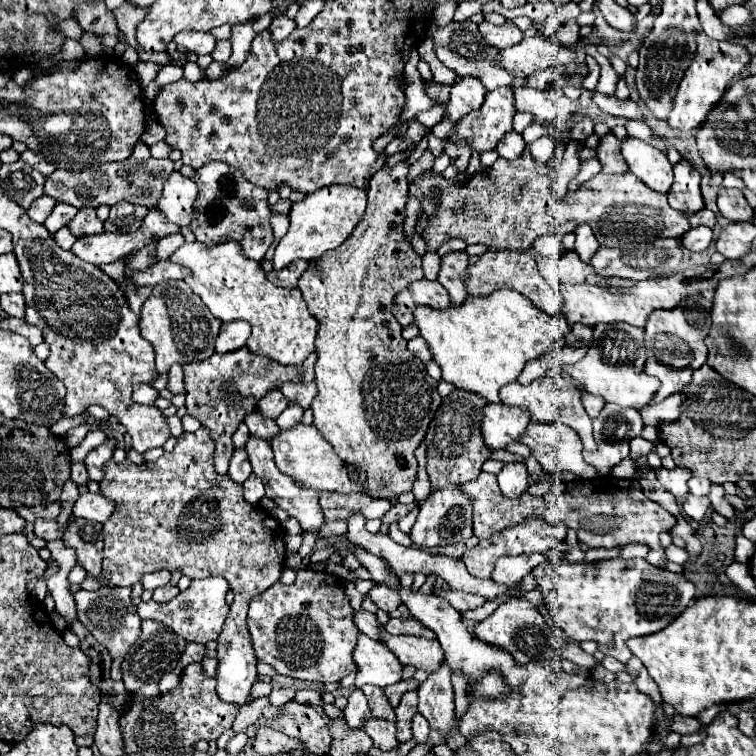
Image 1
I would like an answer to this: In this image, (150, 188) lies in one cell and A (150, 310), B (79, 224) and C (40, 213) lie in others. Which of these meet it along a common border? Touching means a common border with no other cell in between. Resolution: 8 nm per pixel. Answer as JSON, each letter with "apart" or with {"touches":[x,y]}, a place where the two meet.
{"A":"apart","B":{"touches":[87,207]},"C":{"touches":[51,197]}}

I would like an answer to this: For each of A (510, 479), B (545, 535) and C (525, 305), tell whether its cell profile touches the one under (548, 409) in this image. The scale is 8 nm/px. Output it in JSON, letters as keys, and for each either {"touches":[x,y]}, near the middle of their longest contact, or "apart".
{"A":"apart","B":"apart","C":{"touches":[503,386]}}

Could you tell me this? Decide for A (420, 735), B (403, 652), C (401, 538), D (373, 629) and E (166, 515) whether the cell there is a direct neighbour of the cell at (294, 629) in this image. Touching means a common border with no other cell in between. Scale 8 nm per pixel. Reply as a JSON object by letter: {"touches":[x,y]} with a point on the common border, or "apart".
{"A":"apart","B":"apart","C":"apart","D":{"touches":[354,622]},"E":{"touches":[246,619]}}

